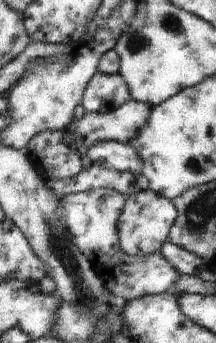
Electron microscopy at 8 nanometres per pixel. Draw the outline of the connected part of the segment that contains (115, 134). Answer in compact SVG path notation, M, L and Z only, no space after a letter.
M132 99L111 113L85 112L81 119L72 121L66 132L74 140L82 139L88 149L100 141L128 144L146 124L150 109Z

